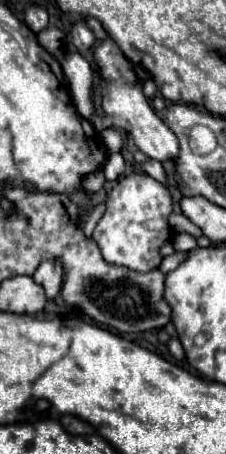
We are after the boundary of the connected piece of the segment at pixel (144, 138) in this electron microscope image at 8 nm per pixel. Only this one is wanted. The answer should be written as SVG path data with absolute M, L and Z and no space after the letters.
M107 37L99 47L95 47L93 55L95 55L95 63L99 69L99 79L101 79L101 87L103 87L101 89L101 107L107 115L105 125L129 131L133 135L135 145L151 159L157 159L157 161L175 159L177 151L179 151L177 137L151 109L147 97L143 95L143 83L139 81L131 61L123 57L117 43L111 37Z

